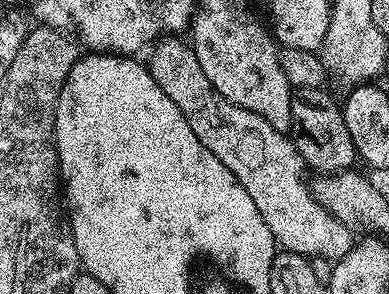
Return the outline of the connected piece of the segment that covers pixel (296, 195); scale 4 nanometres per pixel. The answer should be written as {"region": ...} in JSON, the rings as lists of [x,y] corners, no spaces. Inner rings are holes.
{"region":[[[183,38],[167,39],[171,40],[160,39],[150,49],[152,78],[169,98],[173,98],[173,106],[185,114],[185,122],[189,122],[193,134],[197,134],[201,146],[205,146],[205,150],[216,156],[231,171],[233,178],[245,186],[245,194],[253,198],[253,206],[257,206],[265,226],[269,226],[276,245],[285,252],[296,252],[308,258],[320,256],[332,262],[349,254],[353,233],[333,218],[311,193],[308,177],[303,177],[303,159],[291,136],[273,130],[261,114],[253,114],[253,110],[245,110],[217,94],[213,82],[205,78],[205,70],[201,70],[201,62],[197,62],[197,54],[190,43]]]}

